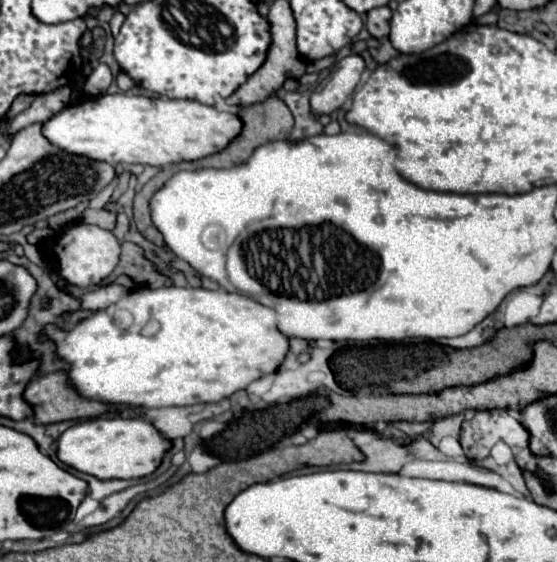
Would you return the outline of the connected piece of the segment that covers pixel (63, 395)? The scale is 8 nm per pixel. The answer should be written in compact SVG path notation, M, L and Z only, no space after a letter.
M51 372L39 378L33 378L29 382L29 386L23 392L25 402L33 408L33 422L35 424L53 424L53 422L63 422L63 420L87 420L87 418L95 418L101 416L107 410L113 410L113 406L103 404L99 400L87 400L81 398L67 382L65 372Z

